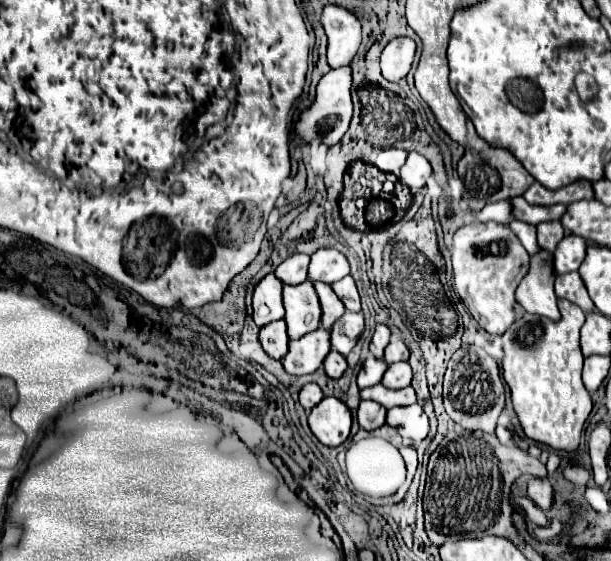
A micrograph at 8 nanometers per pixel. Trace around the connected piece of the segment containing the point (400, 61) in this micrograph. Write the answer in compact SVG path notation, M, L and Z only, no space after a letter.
M407 36L393 38L385 46L385 50L381 54L383 78L389 80L389 82L403 80L411 70L411 64L413 64L413 58L415 58L415 50L417 50L417 44L411 38L407 38Z

